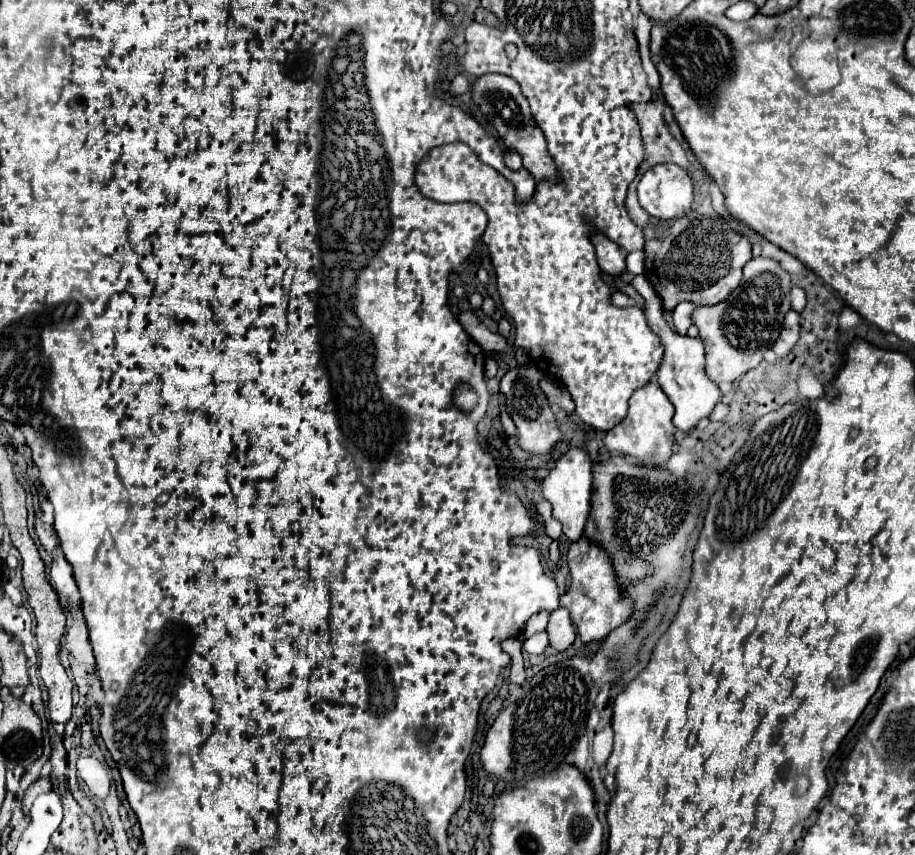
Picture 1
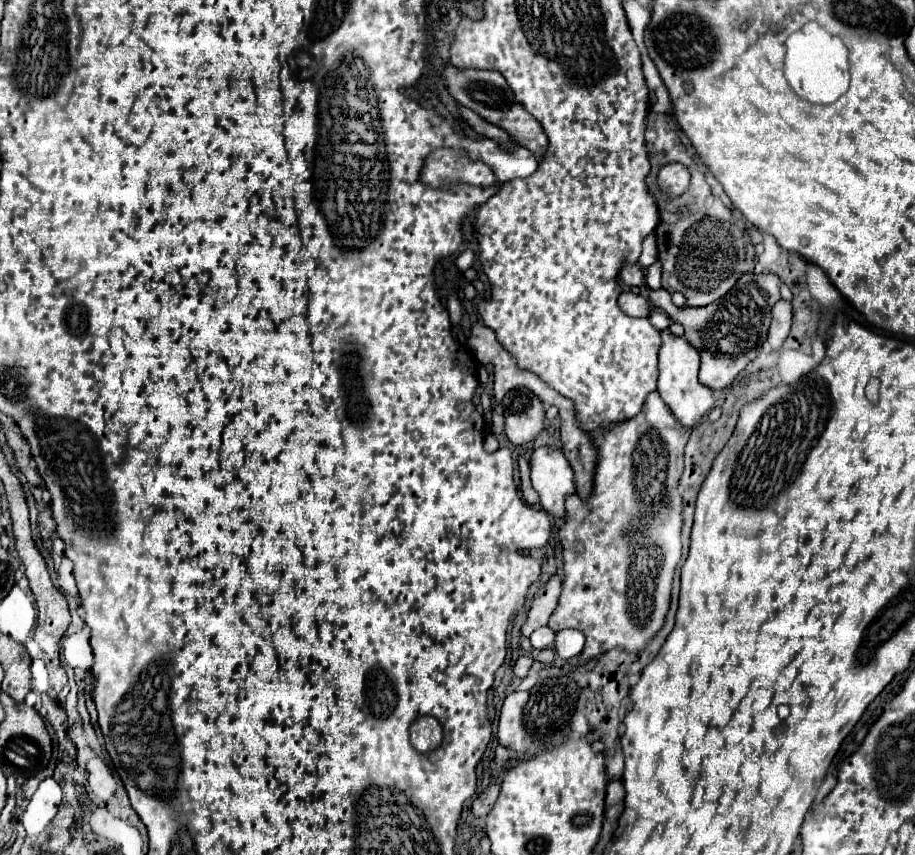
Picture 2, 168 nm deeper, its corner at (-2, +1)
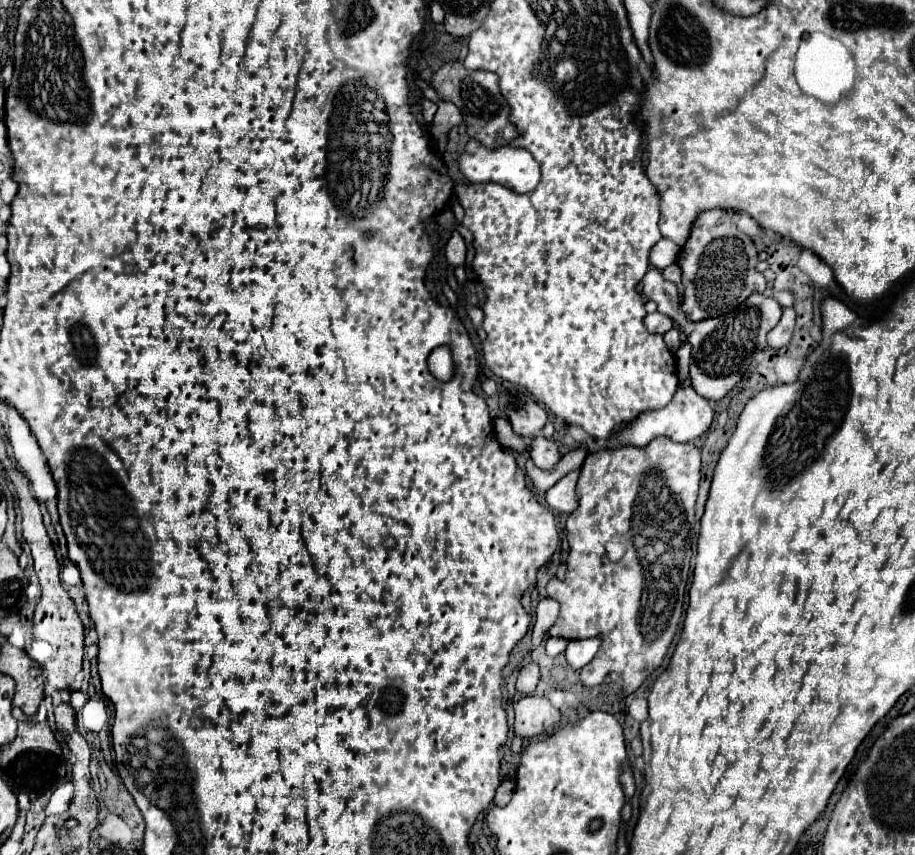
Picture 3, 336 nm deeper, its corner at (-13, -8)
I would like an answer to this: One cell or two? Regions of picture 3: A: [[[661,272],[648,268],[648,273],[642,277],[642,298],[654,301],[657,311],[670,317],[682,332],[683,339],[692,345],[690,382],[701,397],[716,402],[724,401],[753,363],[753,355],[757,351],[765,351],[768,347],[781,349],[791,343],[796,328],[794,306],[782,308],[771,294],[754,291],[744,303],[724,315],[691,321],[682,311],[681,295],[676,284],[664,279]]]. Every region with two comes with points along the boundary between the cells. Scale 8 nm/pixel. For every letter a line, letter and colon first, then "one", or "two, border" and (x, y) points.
A: two, border (782, 308), (780, 318), (767, 335), (767, 343), (770, 346)

